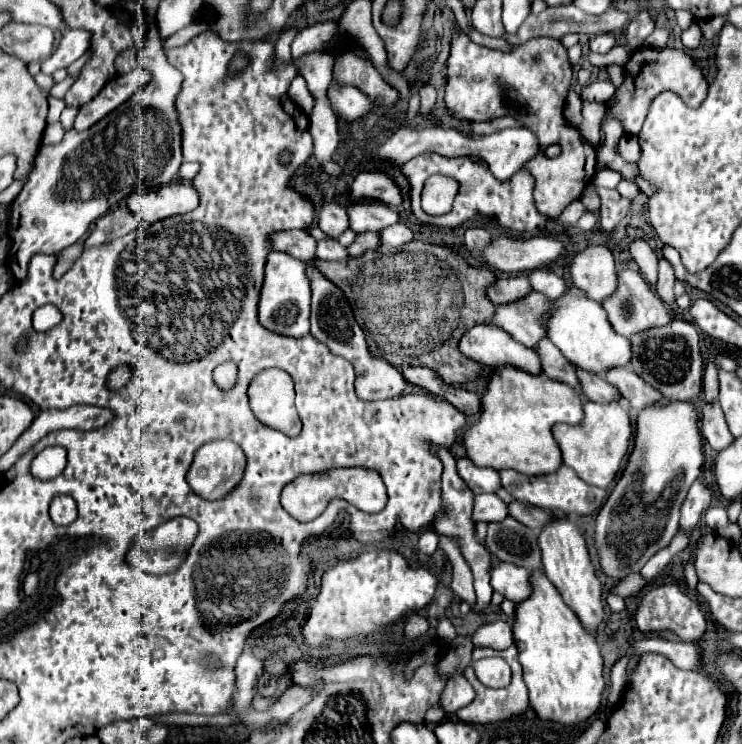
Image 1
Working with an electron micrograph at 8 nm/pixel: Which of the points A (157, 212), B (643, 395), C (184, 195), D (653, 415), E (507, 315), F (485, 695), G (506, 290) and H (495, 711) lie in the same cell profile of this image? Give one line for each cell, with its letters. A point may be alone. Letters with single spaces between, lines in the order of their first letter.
A C
B
D
E
F H
G

